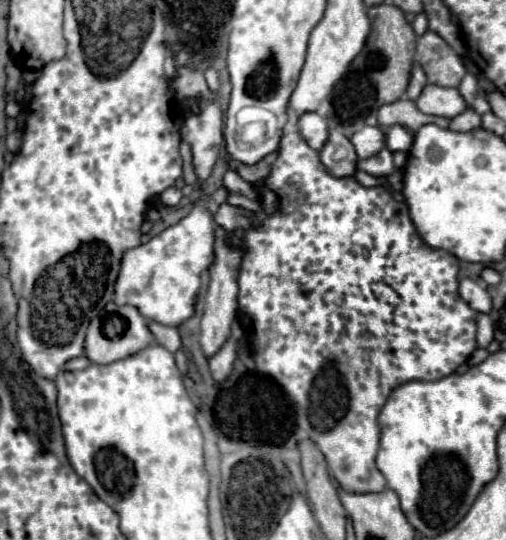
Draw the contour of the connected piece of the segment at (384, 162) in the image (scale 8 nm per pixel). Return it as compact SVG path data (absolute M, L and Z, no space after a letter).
M381 149L377 155L365 159L365 161L359 161L357 165L359 169L375 175L375 177L381 177L381 175L391 175L395 171L395 165L393 165L393 153L389 149Z

